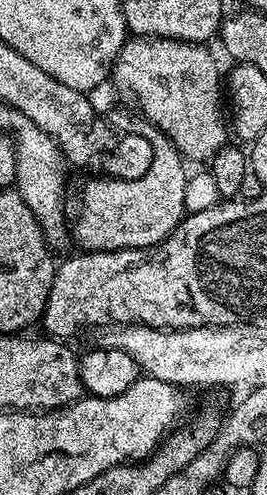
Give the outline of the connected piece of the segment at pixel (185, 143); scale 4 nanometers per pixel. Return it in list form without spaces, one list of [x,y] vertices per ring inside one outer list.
[[[133,35],[126,40],[125,46],[119,51],[119,55],[113,64],[113,72],[111,74],[111,85],[117,88],[118,95],[121,96],[123,100],[130,101],[128,104],[132,106],[138,114],[153,124],[160,132],[165,133],[181,154],[182,158],[188,159],[189,161],[191,159],[193,161],[208,162],[227,144],[227,137],[225,137],[225,129],[227,133],[227,121],[225,117],[224,119],[221,118],[221,101],[223,105],[223,71],[221,75],[221,69],[217,66],[216,59],[213,58],[205,48],[206,46],[204,44],[196,41],[176,41],[170,37],[138,37]]]

